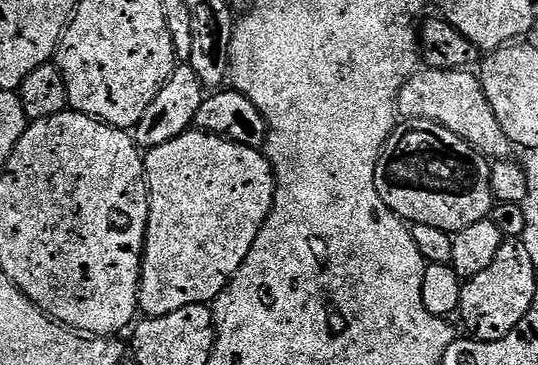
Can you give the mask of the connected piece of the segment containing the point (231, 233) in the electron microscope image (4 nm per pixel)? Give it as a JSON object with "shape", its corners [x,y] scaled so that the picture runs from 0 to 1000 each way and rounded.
{"shape":[[[366,351],[327,373],[327,384],[312,384],[312,395],[277,403],[268,441],[279,578],[271,674],[264,685],[257,847],[270,868],[288,871],[312,866],[312,855],[327,855],[327,844],[396,830],[446,723],[454,723],[491,603],[509,567],[509,466],[485,408]]]}

